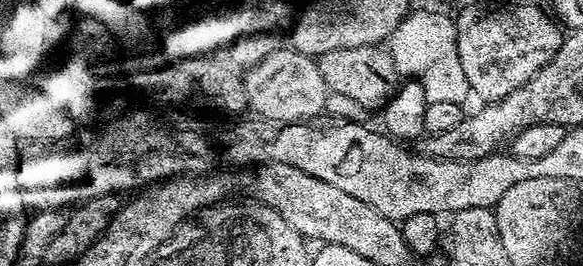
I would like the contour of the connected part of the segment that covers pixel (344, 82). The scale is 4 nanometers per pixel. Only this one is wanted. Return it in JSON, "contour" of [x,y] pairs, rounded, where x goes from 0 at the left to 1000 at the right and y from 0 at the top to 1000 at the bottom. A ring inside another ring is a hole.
{"contour":[[[648,173],[605,180],[568,211],[556,241],[556,316],[566,346],[597,368],[597,380],[614,398],[633,444],[662,444],[686,383],[683,327],[691,327],[693,286],[686,244],[669,214],[660,177],[642,177]]]}

